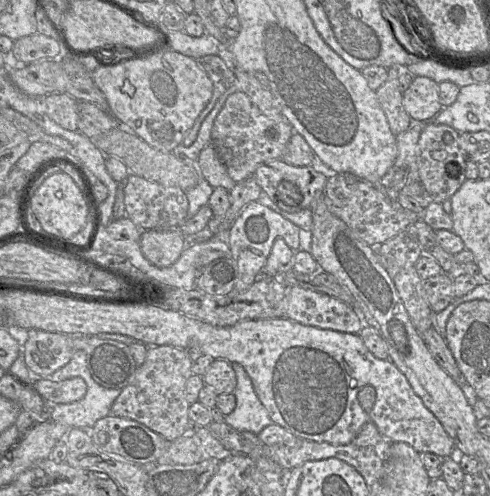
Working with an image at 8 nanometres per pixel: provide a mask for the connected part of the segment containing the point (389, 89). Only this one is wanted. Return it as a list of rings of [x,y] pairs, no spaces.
[[[395,64],[387,71],[387,79],[376,91],[376,96],[392,133],[397,136],[411,125],[411,117],[403,106],[403,94],[399,90],[399,76],[408,72],[408,65]]]

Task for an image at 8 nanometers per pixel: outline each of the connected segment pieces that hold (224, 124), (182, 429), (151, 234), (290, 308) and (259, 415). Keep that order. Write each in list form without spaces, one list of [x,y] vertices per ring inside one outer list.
[[[243,92],[231,94],[214,120],[210,145],[225,166],[230,178],[238,183],[253,177],[264,162],[281,159],[294,133],[288,120],[282,116],[266,116]]]
[[[169,345],[148,347],[144,363],[137,367],[131,381],[112,404],[110,415],[137,421],[168,442],[191,432],[190,404],[186,400],[186,382],[192,375],[191,366],[191,354],[184,349]]]
[[[179,228],[143,230],[140,248],[145,258],[158,267],[168,267],[177,261],[187,246],[187,237]]]
[[[287,286],[285,317],[306,326],[359,334],[363,321],[343,301],[299,286]]]
[[[233,362],[232,367],[237,379],[233,392],[236,397],[236,407],[225,416],[225,423],[237,431],[247,431],[258,435],[273,422],[255,393],[252,381],[243,366]]]

